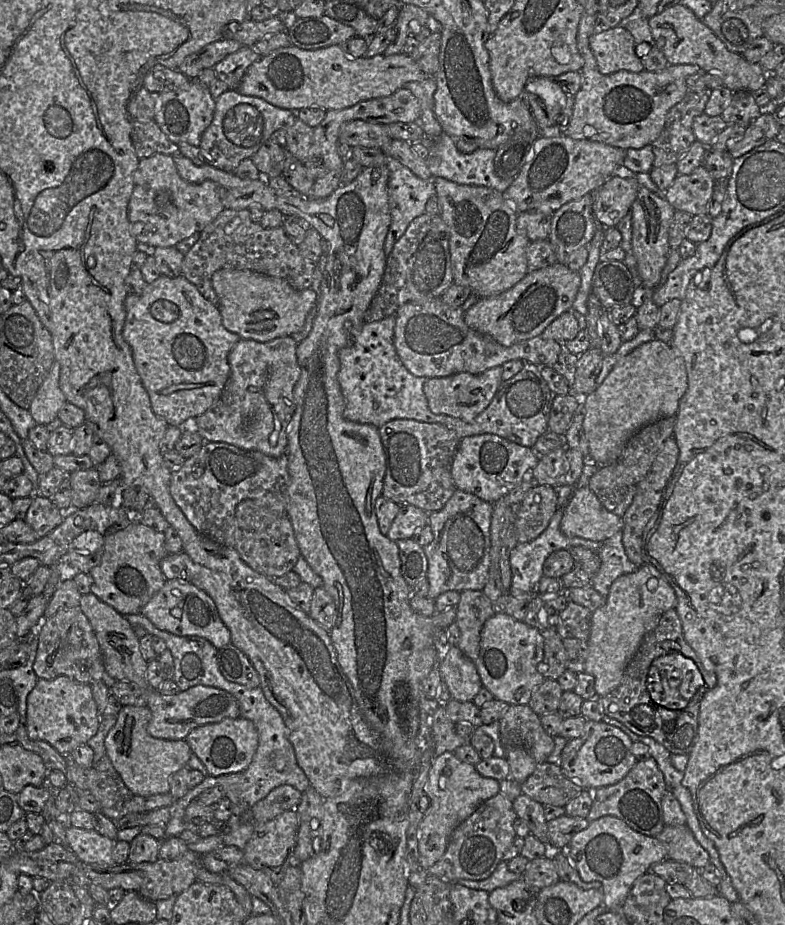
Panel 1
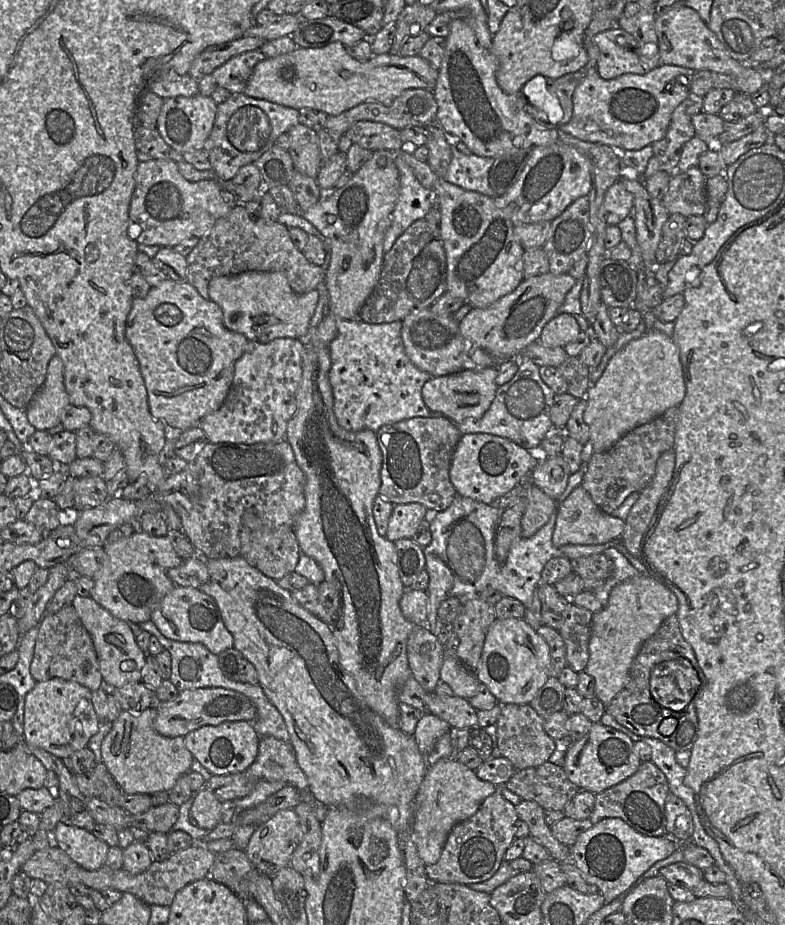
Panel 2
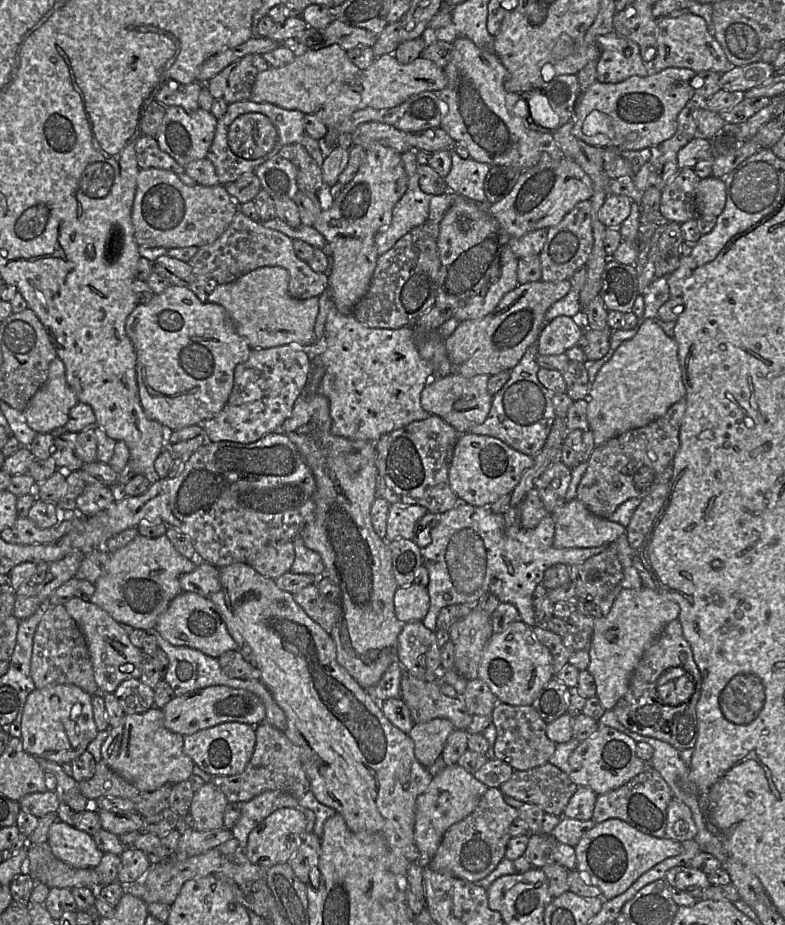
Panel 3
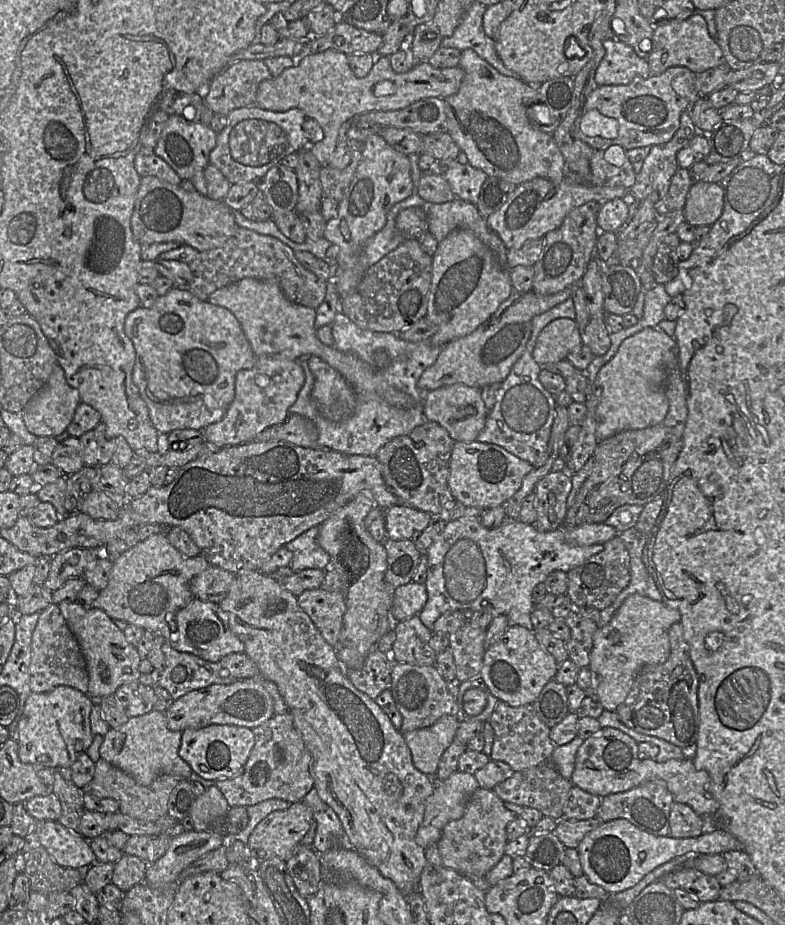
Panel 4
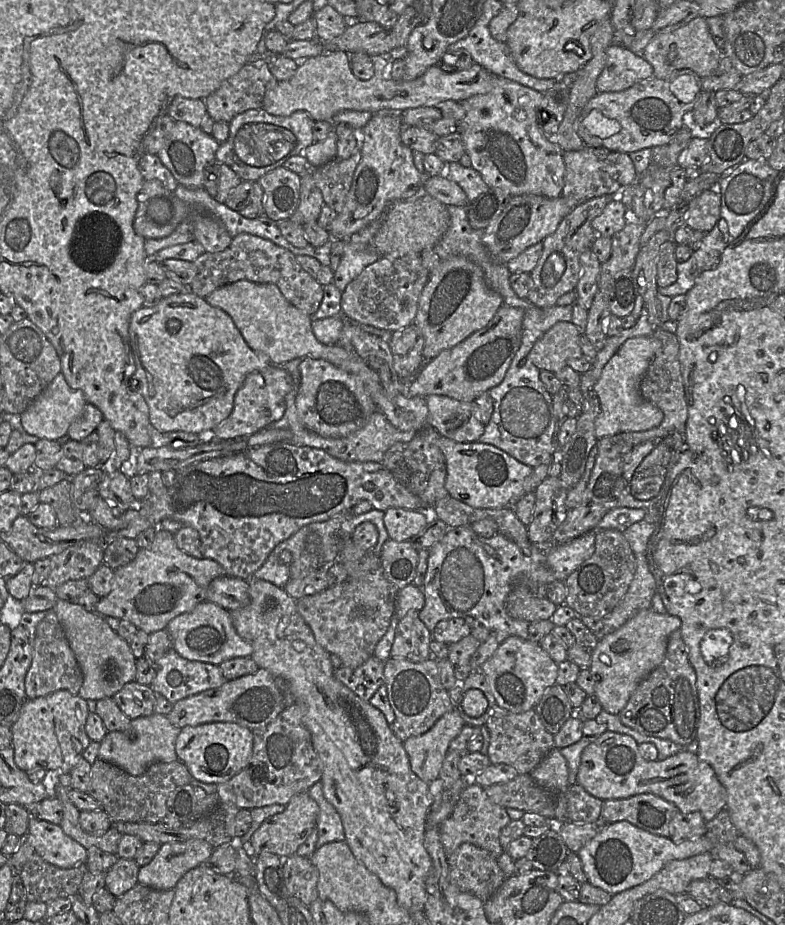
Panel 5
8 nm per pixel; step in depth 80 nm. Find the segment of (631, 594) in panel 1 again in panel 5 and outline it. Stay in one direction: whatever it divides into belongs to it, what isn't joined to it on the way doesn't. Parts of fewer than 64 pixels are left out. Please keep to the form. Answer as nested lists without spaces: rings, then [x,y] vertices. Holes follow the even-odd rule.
[[[648,608],[640,610],[616,631],[598,641],[589,669],[595,682],[594,694],[603,710],[613,715],[621,712],[637,686],[663,662],[670,634],[680,628],[679,617]]]

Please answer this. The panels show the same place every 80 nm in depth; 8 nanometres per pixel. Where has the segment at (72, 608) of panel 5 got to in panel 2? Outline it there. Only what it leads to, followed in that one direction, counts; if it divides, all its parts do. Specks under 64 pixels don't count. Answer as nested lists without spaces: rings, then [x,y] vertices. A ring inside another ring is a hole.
[[[76,595],[71,605],[92,638],[99,669],[106,688],[119,688],[127,683],[141,682],[146,657],[137,645],[136,636],[134,636],[129,624],[115,618],[90,596]]]

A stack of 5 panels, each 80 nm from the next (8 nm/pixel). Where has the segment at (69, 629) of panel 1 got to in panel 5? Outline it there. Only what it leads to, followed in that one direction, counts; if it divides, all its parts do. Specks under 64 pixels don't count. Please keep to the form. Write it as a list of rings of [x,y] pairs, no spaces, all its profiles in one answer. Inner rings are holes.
[[[51,609],[36,628],[33,658],[25,677],[27,699],[47,696],[58,690],[78,695],[83,684],[83,673],[59,623],[56,612]]]

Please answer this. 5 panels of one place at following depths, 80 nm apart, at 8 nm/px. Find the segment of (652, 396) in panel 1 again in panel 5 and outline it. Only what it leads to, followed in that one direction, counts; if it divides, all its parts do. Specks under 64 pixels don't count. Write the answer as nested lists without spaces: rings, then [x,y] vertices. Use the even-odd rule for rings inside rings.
[[[655,336],[632,337],[606,363],[595,384],[600,400],[600,413],[595,421],[598,439],[622,432],[645,431],[660,425],[663,420],[662,411],[646,401],[640,393],[641,380],[659,348],[660,341]]]

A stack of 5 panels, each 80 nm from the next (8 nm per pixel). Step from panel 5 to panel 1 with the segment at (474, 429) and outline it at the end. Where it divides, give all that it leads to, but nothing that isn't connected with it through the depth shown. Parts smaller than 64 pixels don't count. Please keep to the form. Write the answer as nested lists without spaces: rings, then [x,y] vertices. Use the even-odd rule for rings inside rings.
[[[496,366],[479,374],[461,372],[427,379],[423,390],[430,411],[434,414],[445,414],[462,420],[474,419],[487,408],[494,398],[502,382],[502,371],[502,366]]]

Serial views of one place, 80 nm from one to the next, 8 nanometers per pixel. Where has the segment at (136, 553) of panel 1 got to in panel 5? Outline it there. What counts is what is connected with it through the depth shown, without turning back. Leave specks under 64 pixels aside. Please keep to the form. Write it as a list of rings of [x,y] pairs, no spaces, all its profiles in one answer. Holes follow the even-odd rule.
[[[158,528],[155,534],[154,540],[150,544],[150,546],[148,546],[147,548],[140,548],[137,555],[130,563],[114,570],[113,588],[107,596],[100,598],[99,602],[95,606],[95,611],[96,613],[98,613],[99,615],[103,617],[115,617],[115,618],[118,618],[119,620],[128,620],[131,623],[133,623],[138,629],[142,629],[148,634],[150,634],[155,631],[165,629],[167,625],[169,624],[169,622],[173,620],[175,617],[177,617],[178,615],[182,613],[190,612],[191,610],[194,609],[194,607],[197,604],[199,604],[200,602],[206,601],[206,593],[207,593],[207,589],[210,583],[215,578],[224,576],[224,575],[226,575],[225,570],[216,561],[205,558],[205,557],[197,559],[185,553],[184,551],[178,548],[176,541],[175,541],[174,534],[172,534],[171,532],[167,530],[162,530]]]

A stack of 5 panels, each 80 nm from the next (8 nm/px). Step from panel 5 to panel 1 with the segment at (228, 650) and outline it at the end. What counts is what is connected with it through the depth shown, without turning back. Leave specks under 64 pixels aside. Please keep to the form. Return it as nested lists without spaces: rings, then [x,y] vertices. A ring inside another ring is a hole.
[[[166,580],[163,587],[142,608],[141,614],[160,630],[177,636],[204,638],[218,650],[231,643],[231,632],[222,622],[212,598],[188,581]]]

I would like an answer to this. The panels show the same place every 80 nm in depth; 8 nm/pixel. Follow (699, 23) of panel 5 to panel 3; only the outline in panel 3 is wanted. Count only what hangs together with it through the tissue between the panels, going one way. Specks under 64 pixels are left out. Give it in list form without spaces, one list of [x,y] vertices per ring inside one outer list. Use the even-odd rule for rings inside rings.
[[[691,12],[678,17],[664,17],[657,20],[656,40],[657,52],[649,65],[651,73],[675,67],[691,69],[696,73],[714,71],[723,74],[734,67],[717,40],[707,31],[705,20]]]

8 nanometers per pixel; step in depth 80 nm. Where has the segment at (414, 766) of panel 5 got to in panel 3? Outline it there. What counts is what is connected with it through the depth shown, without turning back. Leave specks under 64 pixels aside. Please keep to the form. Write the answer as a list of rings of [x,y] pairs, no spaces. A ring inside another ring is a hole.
[[[435,718],[413,726],[408,736],[414,742],[415,757],[423,767],[429,768],[441,756],[454,730],[452,722],[445,718]]]

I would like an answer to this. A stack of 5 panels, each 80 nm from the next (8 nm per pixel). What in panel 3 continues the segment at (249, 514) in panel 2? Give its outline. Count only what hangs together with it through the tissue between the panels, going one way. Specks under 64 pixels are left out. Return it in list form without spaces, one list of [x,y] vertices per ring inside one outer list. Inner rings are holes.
[[[285,541],[269,545],[263,552],[257,553],[250,566],[261,575],[276,580],[290,572],[294,560],[293,541]]]

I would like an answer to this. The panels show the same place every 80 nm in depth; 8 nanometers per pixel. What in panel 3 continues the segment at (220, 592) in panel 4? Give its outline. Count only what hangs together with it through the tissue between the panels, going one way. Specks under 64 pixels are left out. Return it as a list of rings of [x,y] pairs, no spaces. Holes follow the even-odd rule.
[[[199,561],[192,572],[179,577],[179,584],[182,591],[208,597],[220,590],[219,568],[205,561]]]

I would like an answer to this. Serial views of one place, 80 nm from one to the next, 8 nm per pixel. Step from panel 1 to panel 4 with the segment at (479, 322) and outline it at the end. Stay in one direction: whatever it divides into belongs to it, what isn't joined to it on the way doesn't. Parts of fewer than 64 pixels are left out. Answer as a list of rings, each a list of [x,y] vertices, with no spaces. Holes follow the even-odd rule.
[[[572,287],[551,295],[541,295],[533,290],[523,293],[513,289],[498,309],[473,332],[442,347],[436,362],[421,375],[418,389],[426,393],[453,384],[482,389],[495,382],[502,383],[525,350],[531,335],[532,318],[572,297],[572,292]]]

